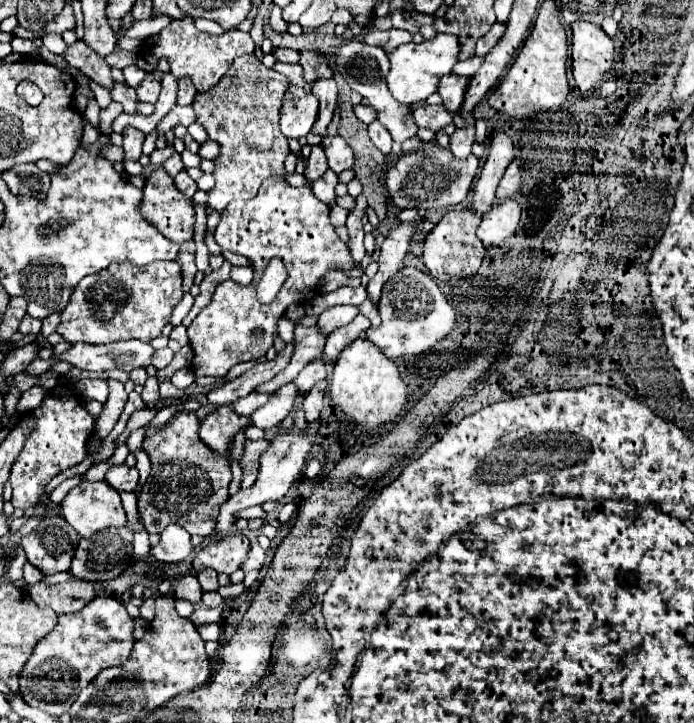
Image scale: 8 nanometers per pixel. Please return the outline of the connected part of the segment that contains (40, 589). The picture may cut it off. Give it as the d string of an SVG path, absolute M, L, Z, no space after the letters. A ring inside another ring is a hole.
M71 579L67 583L55 583L47 585L43 581L31 585L27 589L31 599L39 607L51 607L55 613L75 613L95 597L93 583L81 581L81 579Z

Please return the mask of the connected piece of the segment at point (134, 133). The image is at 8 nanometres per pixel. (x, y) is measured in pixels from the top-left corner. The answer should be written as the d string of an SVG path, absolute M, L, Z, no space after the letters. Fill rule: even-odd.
M125 127L123 129L123 149L125 149L125 159L139 159L141 157L141 147L143 147L145 133L135 129L135 127Z

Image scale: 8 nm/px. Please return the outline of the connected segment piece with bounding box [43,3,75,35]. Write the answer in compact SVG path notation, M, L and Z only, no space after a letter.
M65 3L63 11L61 11L55 19L51 19L51 21L47 21L47 23L45 23L43 33L45 33L45 35L49 35L49 33L63 33L63 31L73 29L73 27L75 27L73 7L71 7L71 3Z

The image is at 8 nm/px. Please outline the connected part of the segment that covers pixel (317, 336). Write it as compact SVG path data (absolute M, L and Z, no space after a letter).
M319 325L313 327L299 327L295 329L295 351L293 357L289 361L289 365L277 373L271 381L263 383L261 387L257 387L257 391L265 391L265 393L273 393L273 389L277 389L279 385L291 383L299 371L303 369L303 365L307 361L311 361L311 357L319 357L323 353L323 345L325 345L325 333L319 329Z

